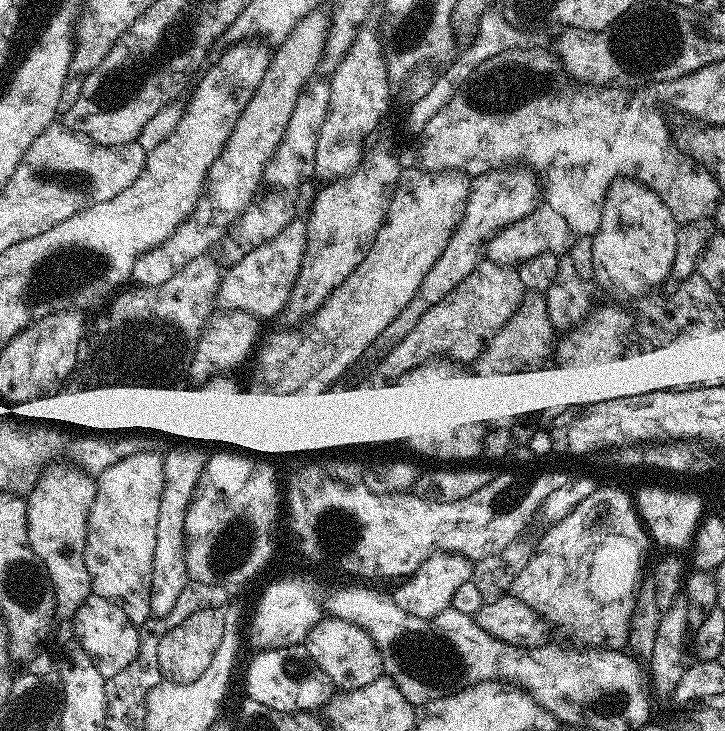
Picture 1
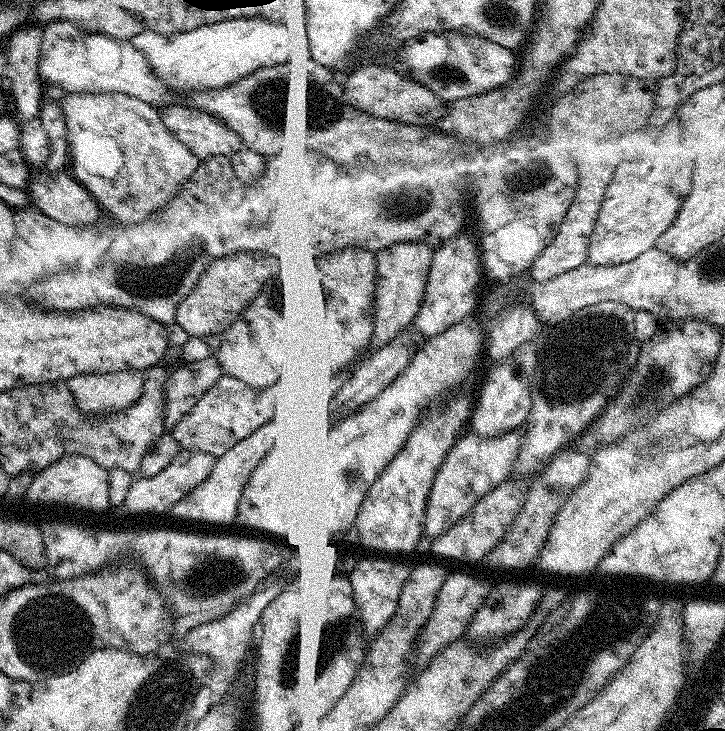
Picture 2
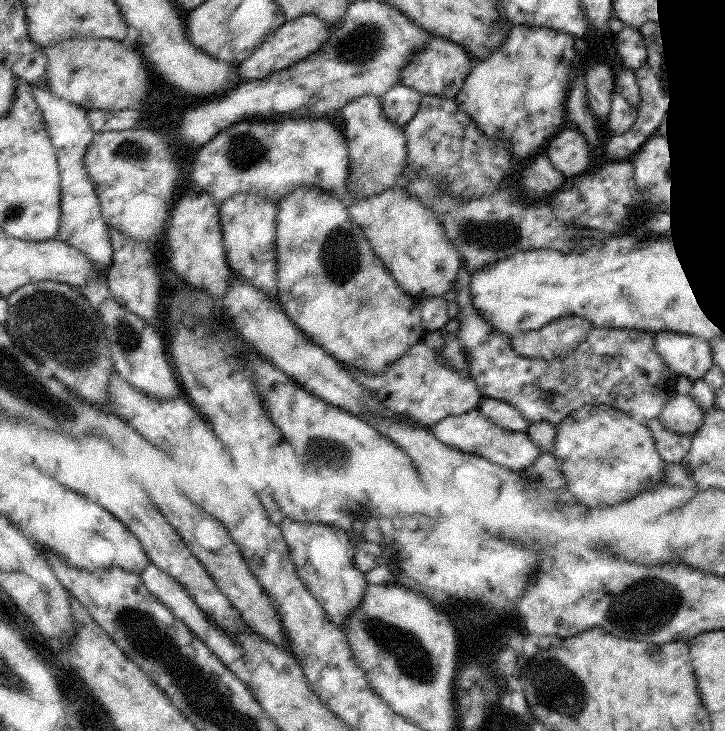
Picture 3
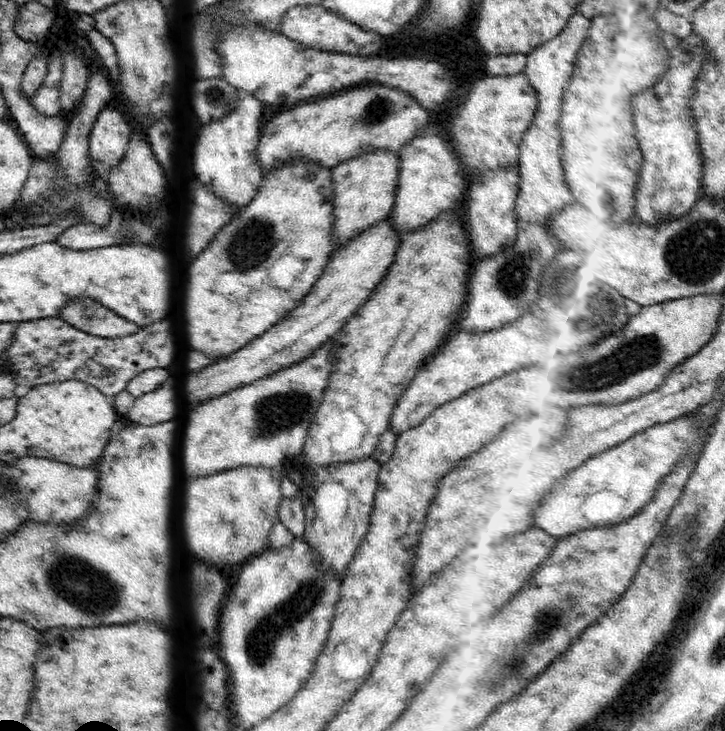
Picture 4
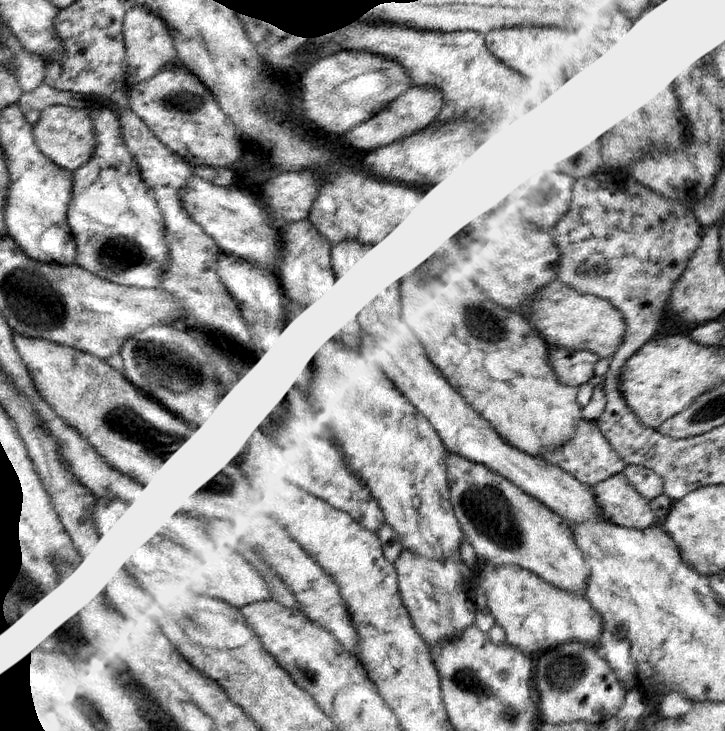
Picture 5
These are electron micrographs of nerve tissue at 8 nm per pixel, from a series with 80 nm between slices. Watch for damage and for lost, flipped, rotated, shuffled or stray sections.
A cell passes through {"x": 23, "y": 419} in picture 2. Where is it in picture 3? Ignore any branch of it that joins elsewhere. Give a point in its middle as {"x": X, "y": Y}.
{"x": 622, "y": 370}

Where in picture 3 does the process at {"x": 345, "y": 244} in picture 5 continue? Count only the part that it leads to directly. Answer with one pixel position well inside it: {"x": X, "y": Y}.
{"x": 248, "y": 228}

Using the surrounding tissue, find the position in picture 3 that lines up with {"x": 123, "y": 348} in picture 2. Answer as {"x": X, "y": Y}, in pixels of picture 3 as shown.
{"x": 522, "y": 303}

